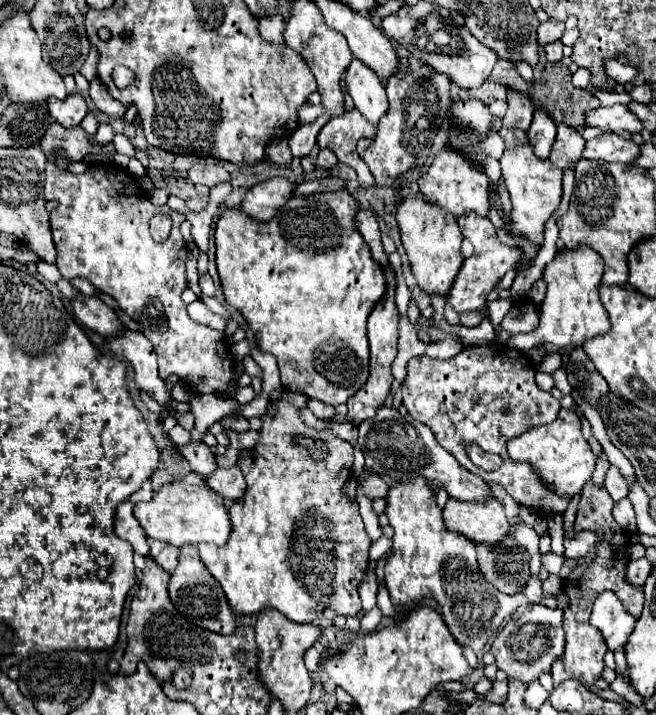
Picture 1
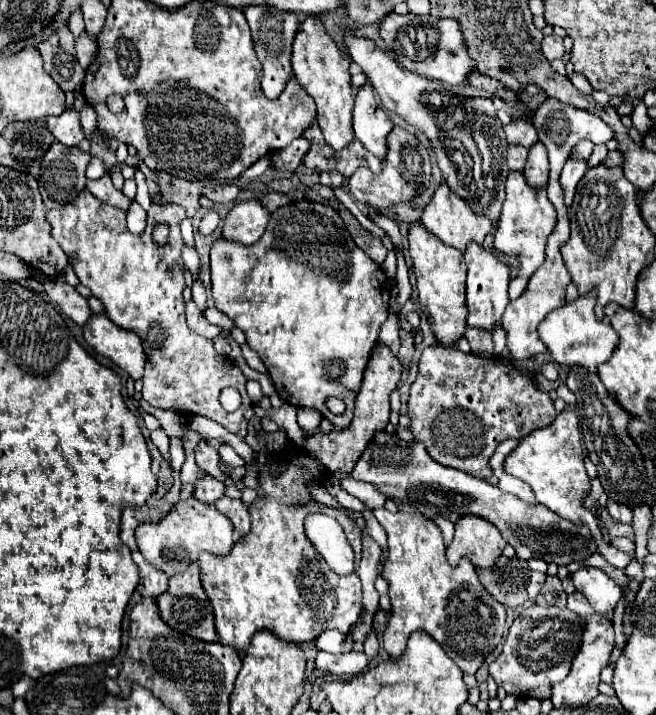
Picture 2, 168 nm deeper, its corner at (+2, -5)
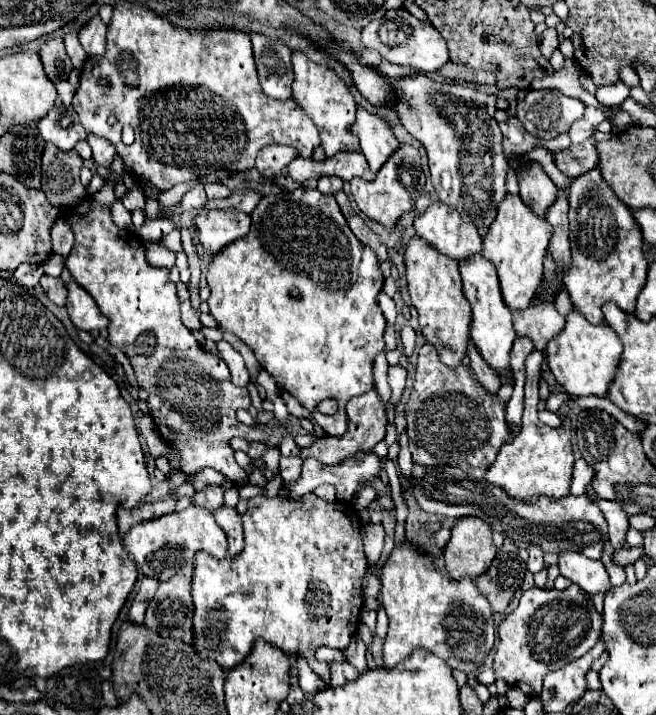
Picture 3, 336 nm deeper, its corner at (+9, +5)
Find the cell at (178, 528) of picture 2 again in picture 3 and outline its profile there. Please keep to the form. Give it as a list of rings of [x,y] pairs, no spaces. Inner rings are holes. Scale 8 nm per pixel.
[[[189,506],[183,512],[173,512],[157,520],[135,524],[131,532],[125,536],[125,548],[145,576],[153,576],[163,582],[169,580],[187,560],[193,560],[197,552],[207,552],[213,558],[225,558],[227,536],[223,528],[215,522],[211,512]]]

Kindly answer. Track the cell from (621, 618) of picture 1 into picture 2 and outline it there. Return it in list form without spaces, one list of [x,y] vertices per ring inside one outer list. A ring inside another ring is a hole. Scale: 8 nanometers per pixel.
[[[582,568],[572,574],[572,582],[578,592],[582,592],[592,604],[594,612],[600,616],[612,616],[620,598],[622,588],[598,568]]]

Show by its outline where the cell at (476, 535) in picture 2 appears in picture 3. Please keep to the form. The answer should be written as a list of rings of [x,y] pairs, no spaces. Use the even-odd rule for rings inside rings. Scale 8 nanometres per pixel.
[[[465,516],[457,522],[445,546],[445,568],[453,580],[463,576],[475,578],[487,572],[497,554],[491,532],[487,522],[473,516]]]

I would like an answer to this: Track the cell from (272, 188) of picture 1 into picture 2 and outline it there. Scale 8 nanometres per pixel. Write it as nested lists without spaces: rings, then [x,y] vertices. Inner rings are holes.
[[[258,198],[238,202],[224,218],[222,236],[242,244],[254,244],[264,234],[268,220],[270,210]]]

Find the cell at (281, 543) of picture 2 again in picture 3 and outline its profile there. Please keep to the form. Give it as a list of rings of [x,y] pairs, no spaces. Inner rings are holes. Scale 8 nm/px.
[[[312,493],[299,500],[267,500],[255,496],[249,500],[249,508],[241,520],[245,528],[245,550],[237,558],[215,560],[205,552],[195,556],[191,596],[195,606],[193,648],[197,648],[197,656],[217,662],[223,670],[231,670],[251,654],[253,644],[261,638],[287,656],[305,658],[311,670],[321,680],[329,682],[329,664],[321,664],[315,658],[315,650],[321,646],[331,646],[341,652],[347,650],[357,632],[363,606],[361,578],[367,572],[367,560],[363,554],[361,522],[355,508],[345,508],[345,512],[336,510],[334,502]]]

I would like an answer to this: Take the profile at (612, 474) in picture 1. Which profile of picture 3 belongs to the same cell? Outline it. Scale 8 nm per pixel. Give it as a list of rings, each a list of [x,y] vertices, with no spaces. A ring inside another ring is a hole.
[[[597,500],[597,506],[601,508],[607,524],[609,524],[609,542],[615,550],[621,550],[625,546],[625,534],[629,530],[629,522],[627,522],[627,514],[623,512],[623,508],[611,500]]]

